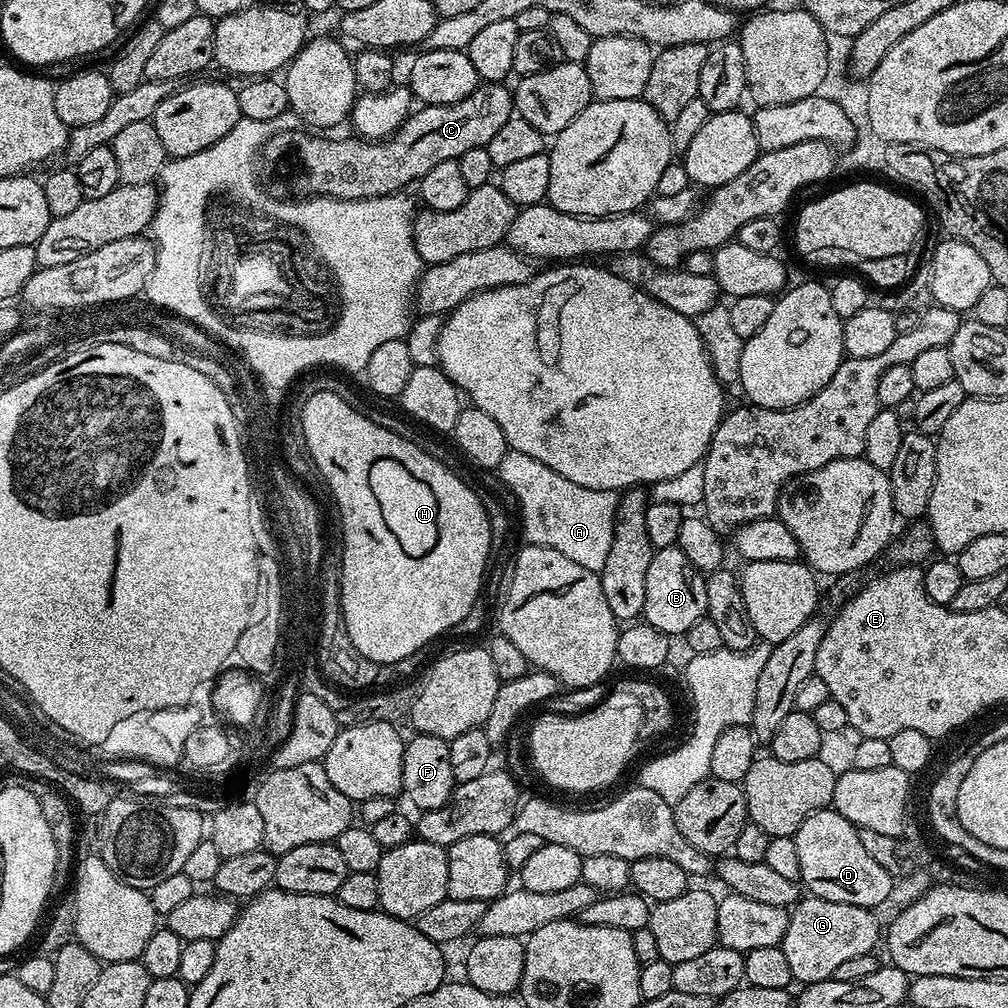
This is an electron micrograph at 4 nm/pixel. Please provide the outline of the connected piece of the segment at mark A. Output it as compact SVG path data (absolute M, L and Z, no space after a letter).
M511 450L502 458L498 475L520 503L520 516L524 519L523 539L527 543L558 550L558 554L566 554L566 558L578 562L578 566L586 566L586 570L599 574L602 566L606 566L606 554L610 554L610 542L614 538L616 510L620 507L620 496L617 493L578 486L578 482L570 482L570 478L562 478L562 474L550 470L550 466L530 458L530 454Z

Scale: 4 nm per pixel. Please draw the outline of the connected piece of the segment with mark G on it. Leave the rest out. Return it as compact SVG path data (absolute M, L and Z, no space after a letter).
M811 894L805 895L791 909L782 945L786 954L786 962L790 965L793 981L801 980L801 985L807 986L819 980L831 980L835 977L838 966L842 966L842 962L872 952L875 949L875 944L879 940L881 943L882 940L882 924L880 928L879 922L876 921L876 915L877 913L871 908L854 906L846 902L830 902L826 898L818 898Z

